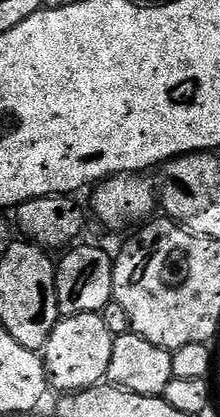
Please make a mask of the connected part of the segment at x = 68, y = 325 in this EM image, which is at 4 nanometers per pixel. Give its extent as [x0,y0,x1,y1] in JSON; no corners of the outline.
[41,313,115,394]

